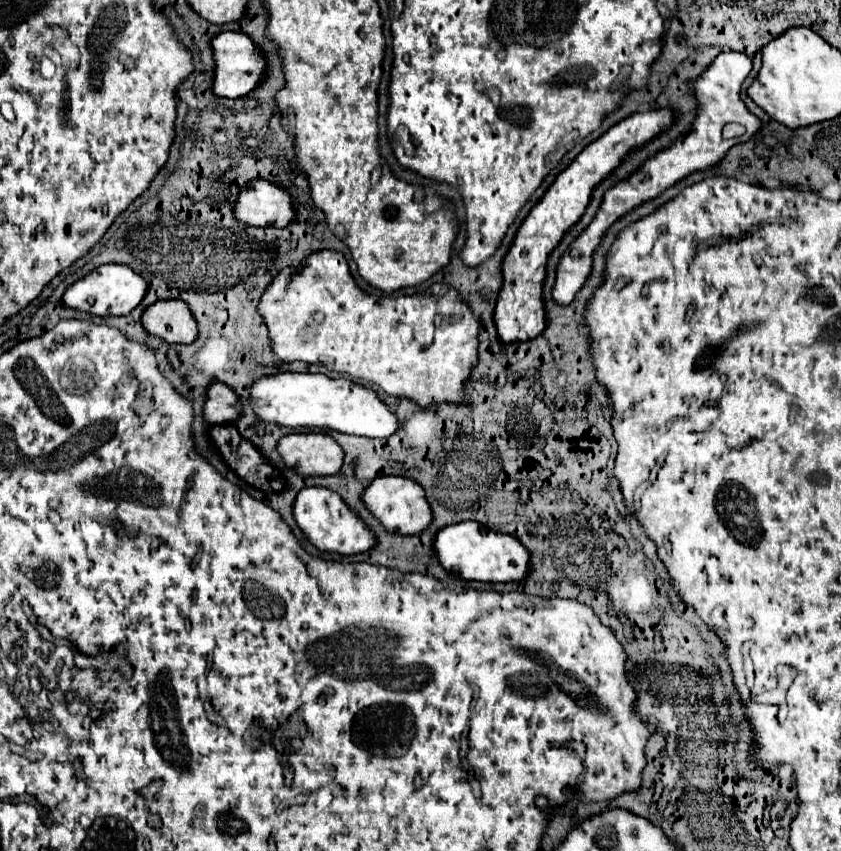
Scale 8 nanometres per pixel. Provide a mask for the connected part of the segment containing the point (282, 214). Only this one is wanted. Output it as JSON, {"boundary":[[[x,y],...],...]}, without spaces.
{"boundary":[[[251,181],[239,193],[235,217],[245,225],[285,227],[295,221],[293,197],[271,181]]]}

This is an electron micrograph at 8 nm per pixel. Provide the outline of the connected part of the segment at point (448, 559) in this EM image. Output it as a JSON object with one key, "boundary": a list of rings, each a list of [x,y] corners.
{"boundary":[[[463,521],[455,525],[447,525],[435,537],[435,553],[441,565],[467,579],[467,581],[491,581],[491,583],[509,583],[509,581],[523,581],[529,577],[531,571],[531,553],[529,549],[515,537],[493,531],[477,521]]]}

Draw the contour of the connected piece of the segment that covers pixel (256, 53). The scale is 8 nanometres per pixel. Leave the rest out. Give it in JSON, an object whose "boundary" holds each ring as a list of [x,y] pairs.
{"boundary":[[[225,31],[213,39],[213,55],[215,55],[215,83],[213,91],[219,97],[243,97],[251,93],[267,75],[267,61],[261,53],[261,49],[253,43],[253,39],[245,33]]]}

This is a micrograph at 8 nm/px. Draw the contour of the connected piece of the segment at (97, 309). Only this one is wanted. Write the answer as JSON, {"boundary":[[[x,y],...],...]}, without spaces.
{"boundary":[[[101,265],[95,271],[91,271],[85,279],[73,283],[65,295],[63,295],[63,305],[79,311],[93,311],[93,315],[105,317],[105,315],[127,315],[131,313],[145,297],[147,293],[147,281],[135,273],[127,265]]]}

